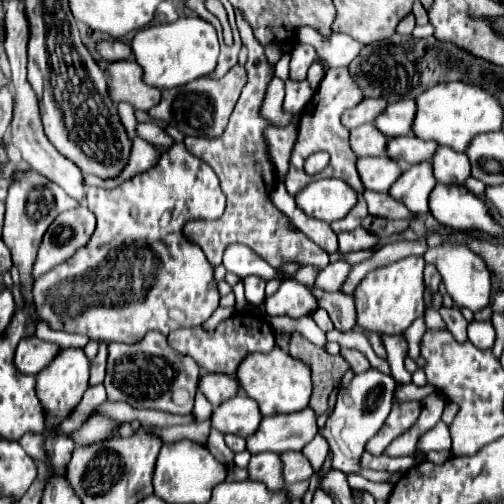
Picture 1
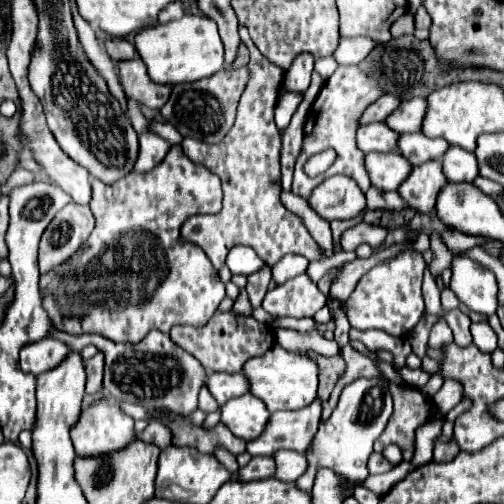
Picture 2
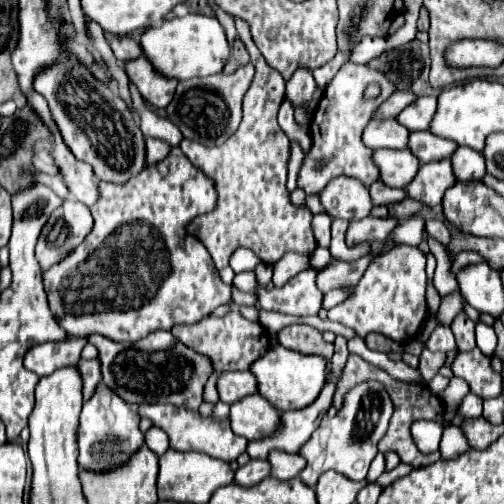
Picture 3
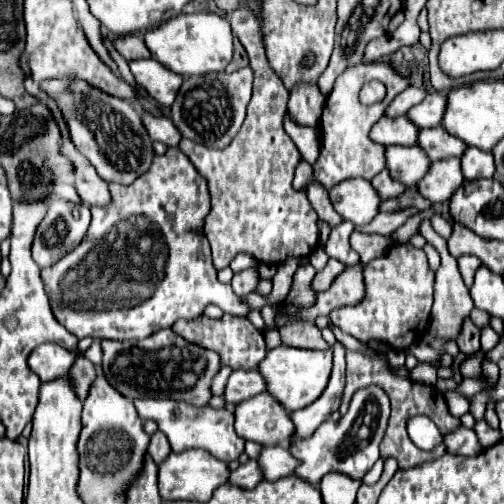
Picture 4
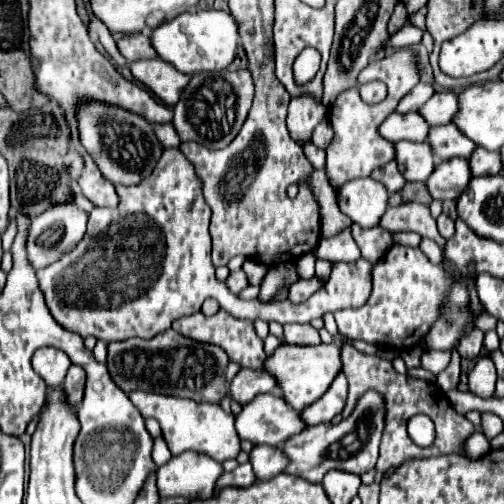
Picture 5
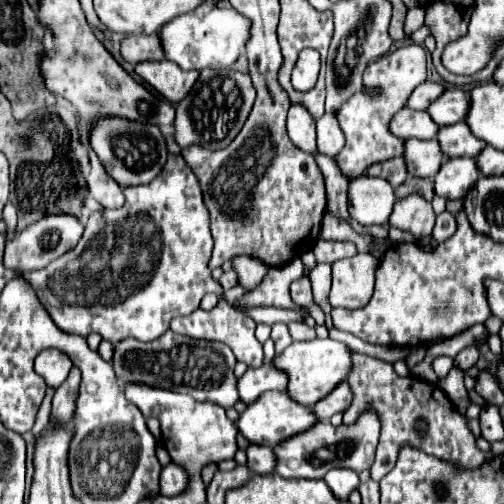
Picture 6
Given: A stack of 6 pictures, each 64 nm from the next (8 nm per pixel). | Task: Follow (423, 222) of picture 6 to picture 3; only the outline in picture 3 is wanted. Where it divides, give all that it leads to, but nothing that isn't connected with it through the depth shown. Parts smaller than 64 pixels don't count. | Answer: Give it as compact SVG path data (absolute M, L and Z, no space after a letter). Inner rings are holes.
M376 216L350 222L348 236L346 236L348 246L354 246L356 242L364 242L364 240L386 240L396 226L398 226L396 218L376 218ZM428 234L428 242L430 242L430 248L432 248L432 252L436 256L436 262L438 262L434 278L432 278L432 284L434 284L436 292L440 294L440 298L452 294L452 292L460 292L460 288L456 284L456 272L450 272L452 258L446 252L444 244L440 244L438 240L434 240L430 234Z

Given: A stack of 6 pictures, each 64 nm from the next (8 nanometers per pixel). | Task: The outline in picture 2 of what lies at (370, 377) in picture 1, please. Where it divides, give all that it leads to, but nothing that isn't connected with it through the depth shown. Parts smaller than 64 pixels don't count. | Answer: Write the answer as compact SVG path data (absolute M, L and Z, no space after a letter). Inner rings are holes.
M360 378L354 384L346 386L342 390L340 402L332 416L324 420L306 450L308 458L308 472L296 480L296 484L304 490L310 492L314 486L314 476L320 468L330 468L336 474L344 476L350 482L364 480L368 478L368 458L374 452L374 442L376 438L384 432L386 422L392 414L392 396L388 392L388 382L386 380L376 380L376 378Z

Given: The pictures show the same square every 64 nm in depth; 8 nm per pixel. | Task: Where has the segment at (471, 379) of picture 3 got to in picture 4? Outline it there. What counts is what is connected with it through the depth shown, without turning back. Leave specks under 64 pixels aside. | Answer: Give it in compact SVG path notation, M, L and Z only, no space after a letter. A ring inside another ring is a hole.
M478 352L476 356L472 356L472 358L464 360L464 362L458 366L458 368L460 368L460 372L462 372L462 376L464 376L464 378L480 376L480 364L482 364L482 358L484 358L484 354L482 354L482 352Z

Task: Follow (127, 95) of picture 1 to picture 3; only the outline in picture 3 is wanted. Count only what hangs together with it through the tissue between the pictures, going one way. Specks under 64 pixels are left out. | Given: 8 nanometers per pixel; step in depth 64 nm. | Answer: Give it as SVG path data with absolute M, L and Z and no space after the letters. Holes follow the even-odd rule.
M146 56L126 62L128 78L138 86L142 98L156 108L166 108L174 96L178 80L164 80L164 76L156 76L152 64L148 64Z

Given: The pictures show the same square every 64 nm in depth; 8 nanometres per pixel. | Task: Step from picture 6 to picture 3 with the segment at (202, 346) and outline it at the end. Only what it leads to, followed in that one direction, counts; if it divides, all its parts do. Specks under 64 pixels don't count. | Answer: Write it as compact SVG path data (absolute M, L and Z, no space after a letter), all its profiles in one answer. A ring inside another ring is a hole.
M156 330L136 342L114 342L98 334L90 336L88 340L100 350L104 384L118 392L118 396L128 400L128 404L168 402L174 406L198 410L204 402L204 384L214 372L212 360L208 360L208 356L200 356L198 352L176 340L172 332Z

